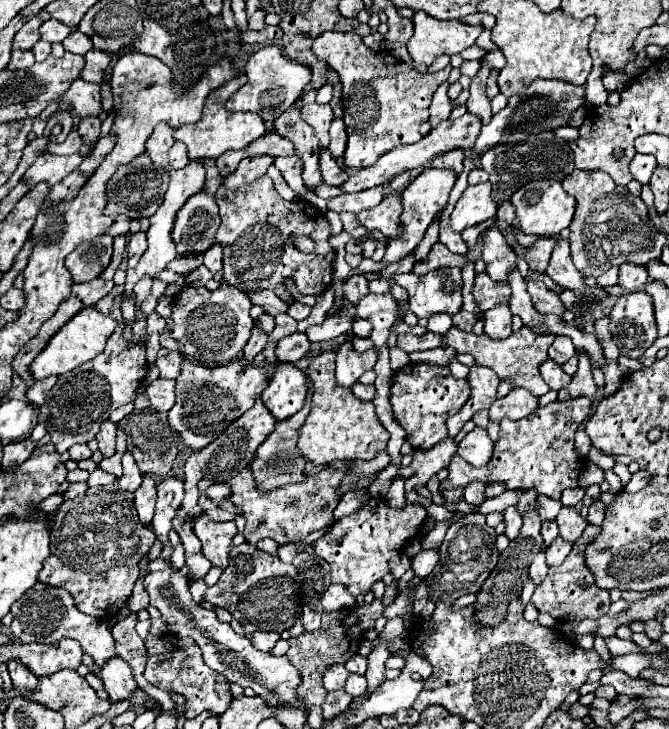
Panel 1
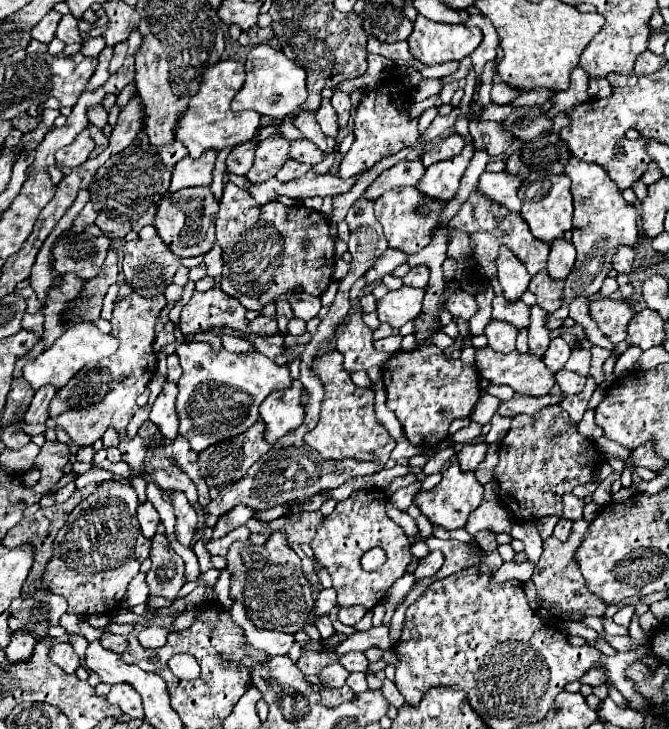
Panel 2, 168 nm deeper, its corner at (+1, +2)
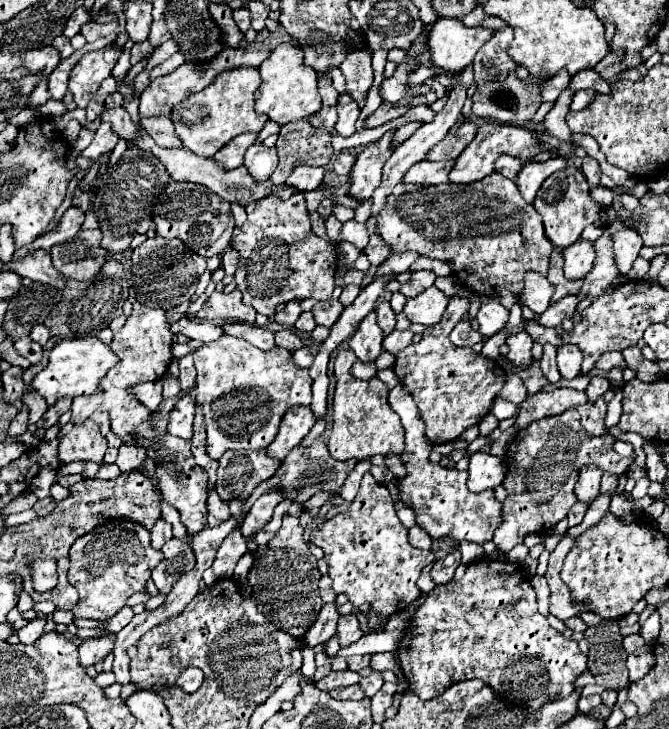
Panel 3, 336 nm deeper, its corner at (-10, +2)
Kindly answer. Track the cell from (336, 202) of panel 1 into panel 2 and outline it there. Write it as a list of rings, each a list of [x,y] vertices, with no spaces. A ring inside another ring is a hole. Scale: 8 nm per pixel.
[[[419,156],[411,158],[411,160],[403,160],[399,162],[397,166],[389,168],[387,172],[383,172],[365,192],[363,196],[365,198],[379,198],[381,194],[385,194],[387,190],[393,190],[393,188],[399,188],[399,186],[417,186],[417,182],[421,180],[421,176],[425,174],[425,166],[421,162]]]

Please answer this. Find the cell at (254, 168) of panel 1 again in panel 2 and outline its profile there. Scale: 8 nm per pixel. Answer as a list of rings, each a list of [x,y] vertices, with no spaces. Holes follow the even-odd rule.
[[[273,134],[273,136],[265,138],[263,142],[259,142],[257,150],[255,150],[255,164],[249,170],[247,178],[253,184],[273,178],[279,172],[279,168],[287,162],[289,146],[291,146],[291,142],[279,134]]]

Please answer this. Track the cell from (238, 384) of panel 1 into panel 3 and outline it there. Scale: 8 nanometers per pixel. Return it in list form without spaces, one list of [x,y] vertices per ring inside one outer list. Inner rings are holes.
[[[224,334],[218,340],[196,348],[192,352],[192,358],[198,372],[194,400],[204,414],[204,424],[208,432],[206,452],[214,460],[218,460],[224,450],[264,450],[268,442],[272,442],[272,438],[276,436],[284,410],[288,410],[288,406],[310,406],[312,402],[312,378],[308,376],[306,368],[298,368],[292,362],[288,350],[272,348],[268,352],[262,352],[242,338]]]

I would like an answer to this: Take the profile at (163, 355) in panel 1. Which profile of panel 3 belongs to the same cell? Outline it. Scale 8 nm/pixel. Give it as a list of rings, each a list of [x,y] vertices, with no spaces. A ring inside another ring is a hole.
[[[186,354],[184,358],[180,358],[178,360],[180,362],[180,388],[184,390],[184,392],[190,392],[190,390],[194,390],[194,386],[196,386],[196,370],[194,370],[194,362],[192,362],[192,356],[190,354]]]

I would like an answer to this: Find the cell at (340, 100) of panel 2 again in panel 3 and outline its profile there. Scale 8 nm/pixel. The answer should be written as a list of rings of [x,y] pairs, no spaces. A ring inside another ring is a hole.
[[[352,50],[348,58],[340,64],[340,70],[346,78],[346,92],[352,96],[356,104],[364,100],[374,80],[370,58],[372,58],[370,50]]]

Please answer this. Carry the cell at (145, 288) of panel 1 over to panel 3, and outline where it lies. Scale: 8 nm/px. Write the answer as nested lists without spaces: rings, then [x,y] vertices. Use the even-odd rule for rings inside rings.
[[[134,302],[132,314],[128,316],[126,324],[118,334],[114,334],[114,340],[110,342],[112,350],[116,350],[118,358],[122,358],[114,368],[108,370],[108,374],[100,380],[98,388],[90,396],[76,396],[72,402],[72,424],[80,426],[84,424],[92,412],[104,410],[110,414],[110,428],[114,434],[118,434],[126,444],[136,444],[134,430],[144,424],[150,418],[150,410],[132,394],[132,388],[142,382],[154,382],[160,380],[168,364],[172,360],[172,332],[170,324],[166,322],[166,310],[164,308],[146,308],[140,302]]]

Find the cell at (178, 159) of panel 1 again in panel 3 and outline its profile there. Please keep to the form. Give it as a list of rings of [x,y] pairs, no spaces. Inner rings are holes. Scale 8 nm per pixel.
[[[152,118],[152,120],[140,120],[144,130],[154,138],[154,142],[162,148],[184,148],[184,144],[178,140],[172,120],[170,118]]]

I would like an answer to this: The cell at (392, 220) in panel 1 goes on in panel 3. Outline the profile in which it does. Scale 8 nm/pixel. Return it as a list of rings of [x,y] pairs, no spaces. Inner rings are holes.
[[[498,172],[468,186],[398,184],[380,212],[378,230],[394,252],[414,250],[452,262],[458,280],[480,296],[494,296],[500,290],[518,294],[524,272],[534,270],[546,276],[554,250],[544,234],[540,214],[520,198],[514,182]]]

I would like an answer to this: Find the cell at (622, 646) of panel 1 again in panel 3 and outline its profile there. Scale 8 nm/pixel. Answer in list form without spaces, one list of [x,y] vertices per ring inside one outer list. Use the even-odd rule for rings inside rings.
[[[639,633],[630,634],[630,636],[624,636],[622,641],[622,646],[628,654],[632,654],[634,650],[638,650],[638,648],[642,648],[646,642],[641,637]]]

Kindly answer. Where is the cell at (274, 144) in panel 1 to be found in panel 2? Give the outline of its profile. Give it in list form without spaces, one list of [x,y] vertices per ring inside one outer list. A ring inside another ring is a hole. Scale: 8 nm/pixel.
[[[295,140],[291,142],[291,158],[297,162],[305,162],[309,166],[315,166],[319,162],[323,162],[323,154],[321,150],[317,150],[317,146],[313,146],[313,142],[309,140]]]

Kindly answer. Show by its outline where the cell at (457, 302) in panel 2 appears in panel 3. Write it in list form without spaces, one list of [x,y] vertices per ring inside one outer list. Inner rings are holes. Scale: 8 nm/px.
[[[480,296],[480,310],[476,314],[480,324],[480,334],[494,336],[500,332],[508,320],[508,310],[500,304],[496,296]]]

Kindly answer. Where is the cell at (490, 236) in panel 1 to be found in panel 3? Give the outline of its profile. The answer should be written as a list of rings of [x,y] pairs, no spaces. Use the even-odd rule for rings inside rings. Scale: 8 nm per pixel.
[[[536,272],[524,274],[524,288],[518,294],[522,306],[528,306],[532,312],[542,314],[550,306],[550,298],[554,294],[554,286]]]

